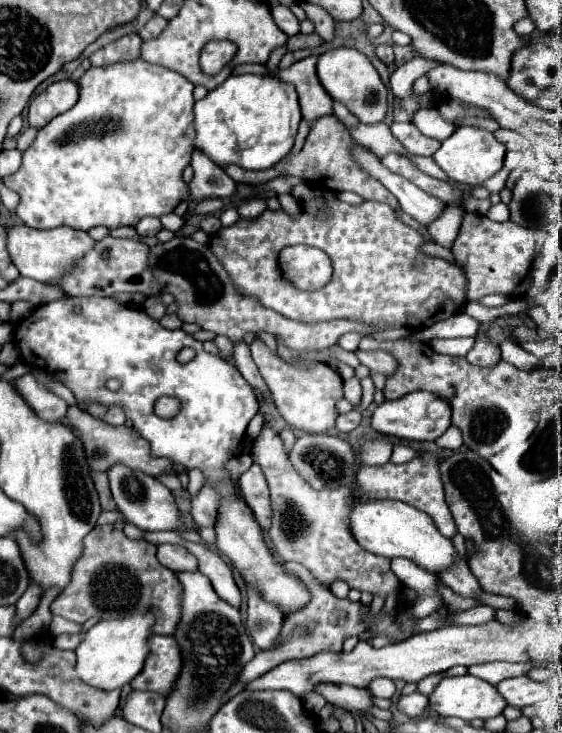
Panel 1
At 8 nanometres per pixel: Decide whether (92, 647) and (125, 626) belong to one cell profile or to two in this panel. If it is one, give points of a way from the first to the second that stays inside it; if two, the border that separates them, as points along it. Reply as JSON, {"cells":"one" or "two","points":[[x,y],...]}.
{"cells":"one","points":[[107,630]]}

